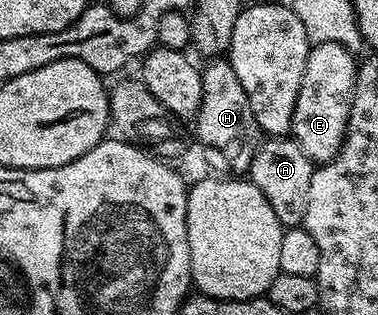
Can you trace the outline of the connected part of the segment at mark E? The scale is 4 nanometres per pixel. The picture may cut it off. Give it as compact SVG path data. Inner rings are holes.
M320 43L311 48L300 83L300 95L296 95L296 111L290 128L292 140L310 161L325 163L340 151L346 138L358 66L355 54L338 43Z

